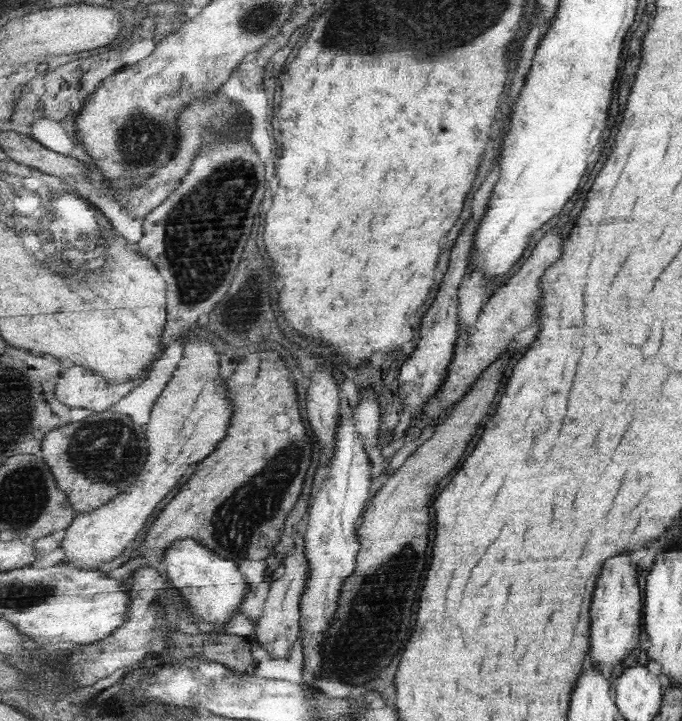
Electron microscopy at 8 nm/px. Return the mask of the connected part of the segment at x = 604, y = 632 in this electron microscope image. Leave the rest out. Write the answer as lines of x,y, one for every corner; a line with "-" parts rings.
619,554
617,558
609,558
609,562
605,562
601,578
597,580
597,594
593,594
593,638
588,662
597,665
603,672
611,672
617,664
623,664
624,658
639,644
645,605
643,590
639,586
639,570
631,562
631,554

